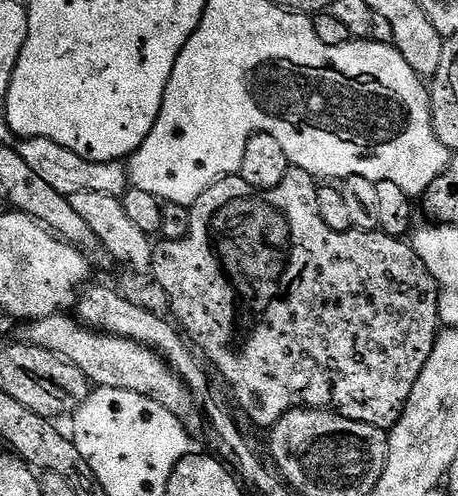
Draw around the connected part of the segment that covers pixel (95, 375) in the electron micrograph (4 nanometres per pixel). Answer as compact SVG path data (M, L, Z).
M66 312L35 318L27 321L22 334L27 343L40 348L48 348L56 352L64 360L76 364L80 372L95 387L120 388L124 392L140 392L140 396L148 396L148 400L156 400L172 416L182 421L183 426L191 432L197 432L204 426L204 414L198 411L194 403L195 391L191 390L181 374L158 353L157 350L131 338L121 338L115 334L104 334L89 326L82 325L77 317L70 318Z

